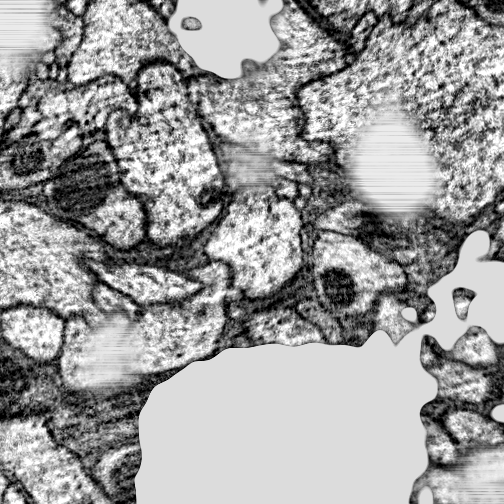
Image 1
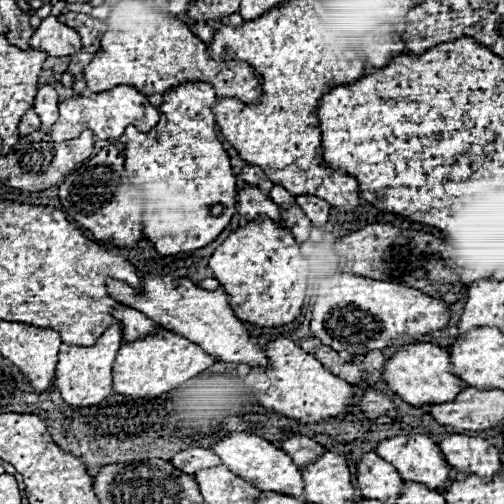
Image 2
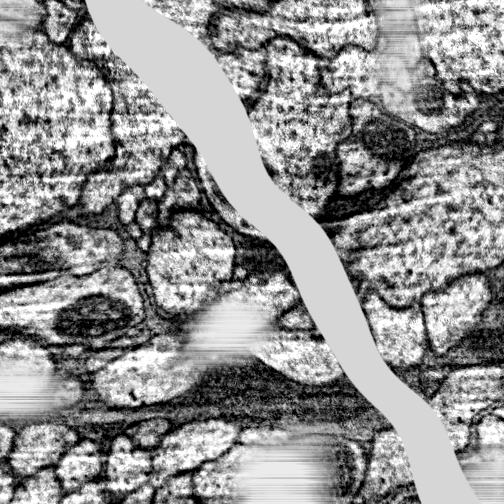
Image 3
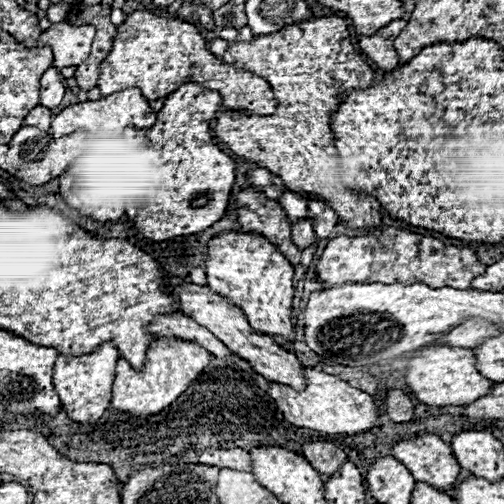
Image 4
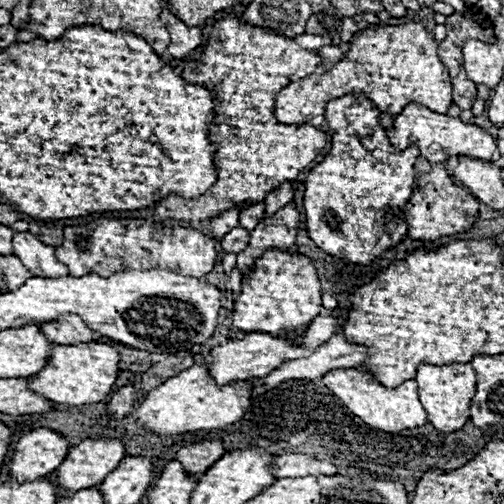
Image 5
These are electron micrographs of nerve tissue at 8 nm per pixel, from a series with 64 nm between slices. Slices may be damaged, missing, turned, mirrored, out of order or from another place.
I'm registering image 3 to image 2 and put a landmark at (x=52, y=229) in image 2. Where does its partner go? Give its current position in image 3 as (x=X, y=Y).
(x=431, y=169)

